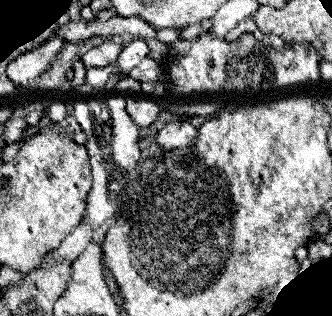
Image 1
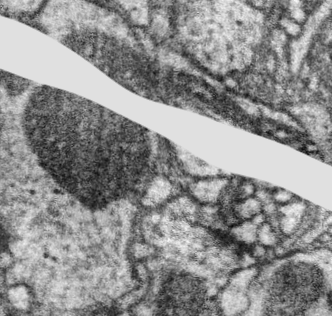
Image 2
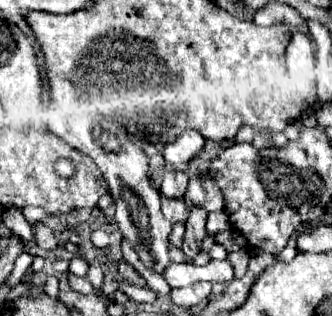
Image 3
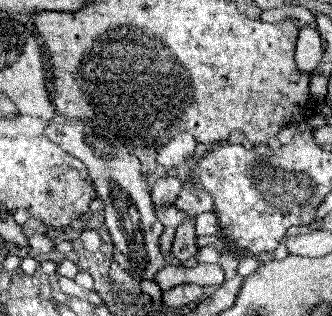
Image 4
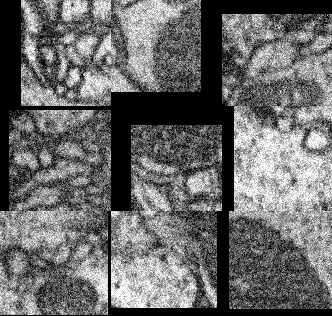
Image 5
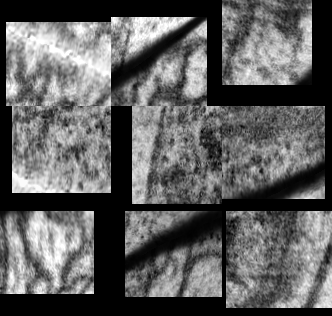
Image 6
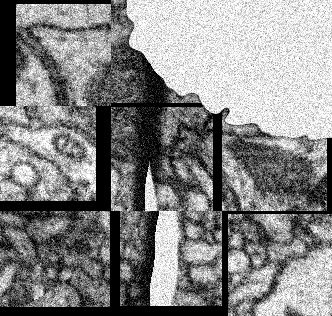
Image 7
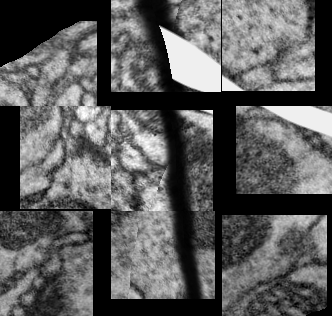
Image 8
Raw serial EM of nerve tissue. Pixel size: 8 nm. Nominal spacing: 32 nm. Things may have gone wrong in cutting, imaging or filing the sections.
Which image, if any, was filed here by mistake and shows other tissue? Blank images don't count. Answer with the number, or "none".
6

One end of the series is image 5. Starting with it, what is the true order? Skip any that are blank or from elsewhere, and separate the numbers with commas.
5, 2, 8, 1, 4, 3, 7

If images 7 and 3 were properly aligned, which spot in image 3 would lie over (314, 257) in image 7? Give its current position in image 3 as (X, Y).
(296, 266)

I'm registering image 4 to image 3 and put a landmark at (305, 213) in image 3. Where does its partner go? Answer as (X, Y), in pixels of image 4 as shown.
(296, 215)

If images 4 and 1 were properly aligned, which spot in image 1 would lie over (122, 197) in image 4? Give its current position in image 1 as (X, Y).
(106, 134)

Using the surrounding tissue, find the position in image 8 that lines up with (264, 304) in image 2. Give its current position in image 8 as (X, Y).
(26, 144)

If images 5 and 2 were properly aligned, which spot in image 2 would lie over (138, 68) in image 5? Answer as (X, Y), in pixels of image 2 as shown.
(111, 17)

